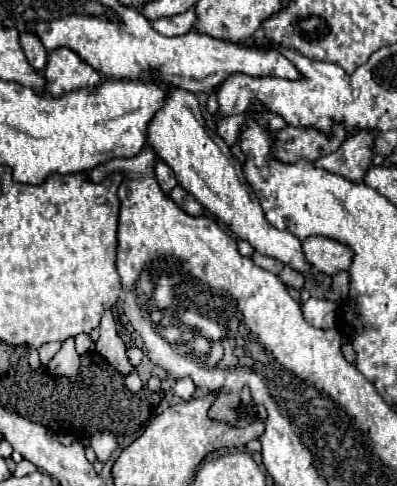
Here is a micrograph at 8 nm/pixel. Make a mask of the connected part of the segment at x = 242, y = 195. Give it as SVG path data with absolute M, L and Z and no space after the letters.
M173 86L169 90L171 98L167 98L167 106L163 106L159 114L155 114L151 126L147 128L149 146L173 168L177 182L187 192L191 192L197 202L205 210L209 210L213 218L227 226L237 238L247 240L255 248L255 252L271 256L303 276L311 276L311 266L303 256L301 240L289 230L277 230L267 222L263 208L257 204L255 192L251 190L251 186L247 186L239 160L231 154L223 138L207 128L195 94Z

